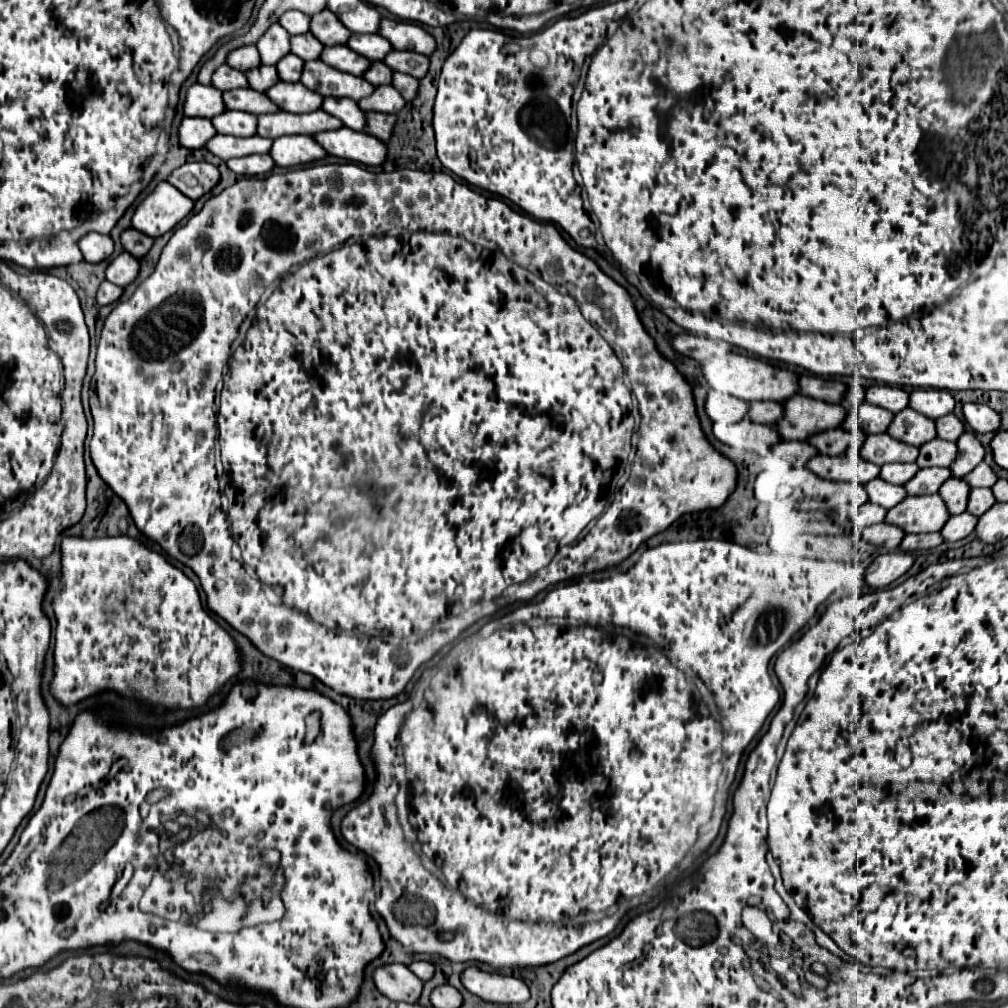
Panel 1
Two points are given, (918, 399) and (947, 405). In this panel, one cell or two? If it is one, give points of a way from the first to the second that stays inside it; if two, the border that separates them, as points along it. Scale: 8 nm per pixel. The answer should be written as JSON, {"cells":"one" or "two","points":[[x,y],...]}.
{"cells":"one","points":[[922,404]]}

